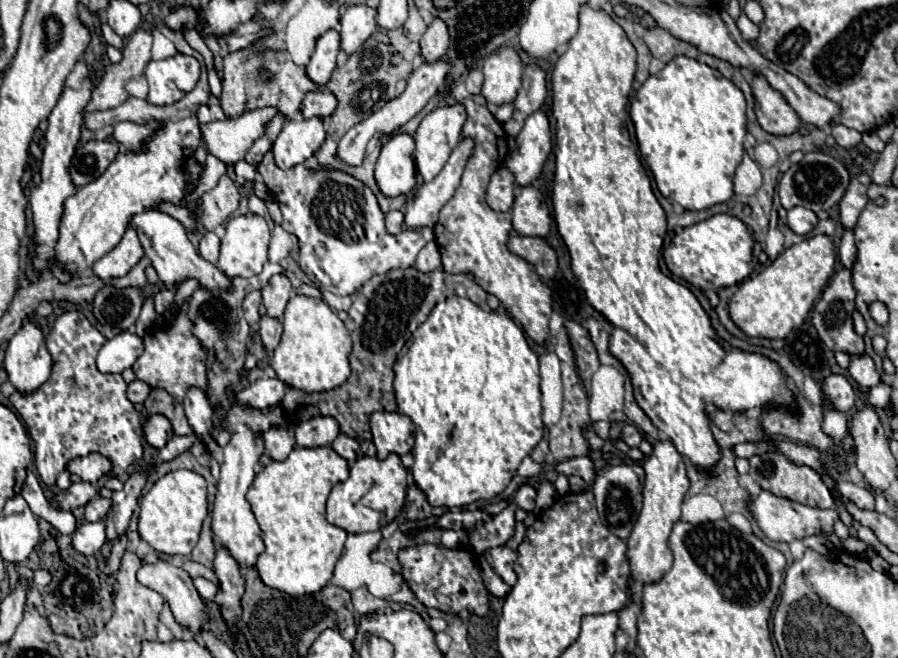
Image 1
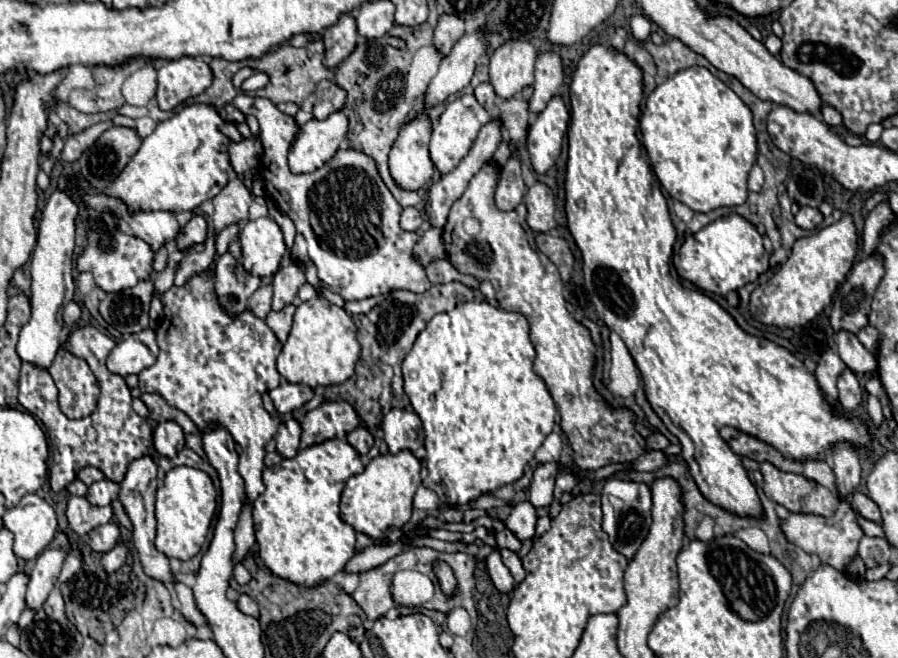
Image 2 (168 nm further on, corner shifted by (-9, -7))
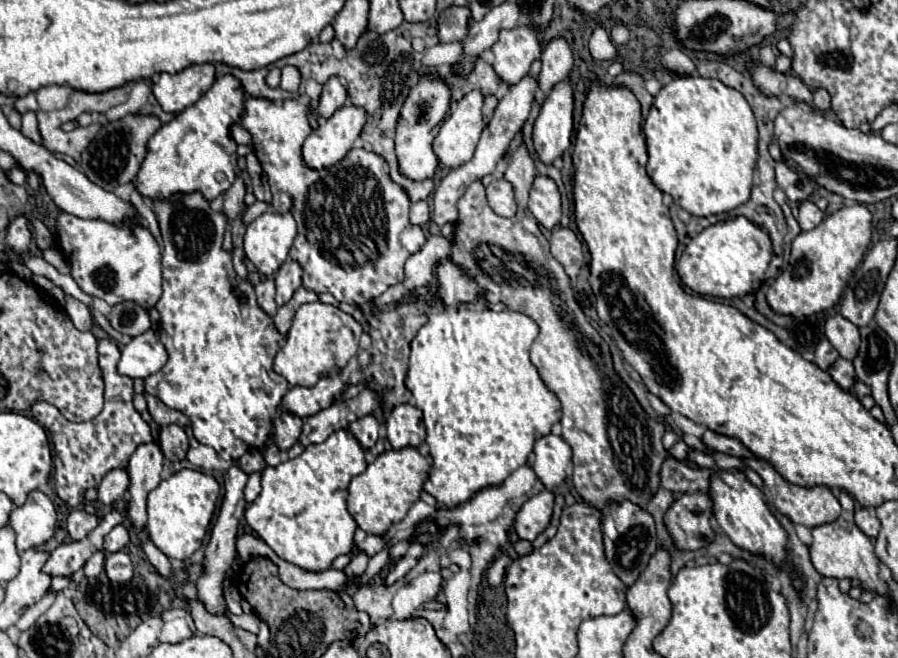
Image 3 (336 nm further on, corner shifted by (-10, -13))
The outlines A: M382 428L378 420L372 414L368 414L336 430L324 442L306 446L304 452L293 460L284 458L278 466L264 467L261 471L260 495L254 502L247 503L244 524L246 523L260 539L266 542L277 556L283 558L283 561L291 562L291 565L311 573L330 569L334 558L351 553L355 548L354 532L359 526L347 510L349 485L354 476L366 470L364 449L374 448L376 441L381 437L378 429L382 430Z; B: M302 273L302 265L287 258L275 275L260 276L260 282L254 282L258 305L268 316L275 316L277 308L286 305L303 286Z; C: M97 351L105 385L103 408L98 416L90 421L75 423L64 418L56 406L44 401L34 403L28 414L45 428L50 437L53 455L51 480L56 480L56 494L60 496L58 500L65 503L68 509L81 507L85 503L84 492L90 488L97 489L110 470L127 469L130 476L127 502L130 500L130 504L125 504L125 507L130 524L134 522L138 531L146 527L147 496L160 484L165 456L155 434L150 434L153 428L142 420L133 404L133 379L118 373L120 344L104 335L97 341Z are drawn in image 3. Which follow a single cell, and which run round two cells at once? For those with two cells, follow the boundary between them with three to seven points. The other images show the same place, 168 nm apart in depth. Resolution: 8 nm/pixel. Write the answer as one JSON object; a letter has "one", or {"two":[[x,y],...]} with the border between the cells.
{"A":{"two":[[347,426],[355,438],[363,449]]},"B":{"two":[[275,275],[274,300],[278,306]]},"C":{"two":[[155,439],[142,443],[129,456],[126,463],[127,468]]}}

